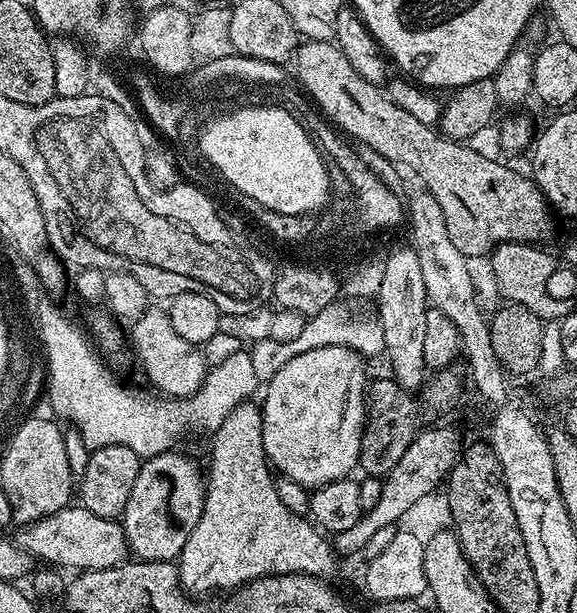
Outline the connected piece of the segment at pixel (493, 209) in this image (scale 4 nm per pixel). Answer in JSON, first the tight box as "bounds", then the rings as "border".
{"bounds":[291,41,554,260],"border":[[[302,41],[292,53],[291,74],[293,78],[297,77],[298,84],[302,86],[300,89],[308,95],[313,106],[342,135],[348,136],[362,147],[373,149],[379,156],[385,157],[398,167],[406,166],[411,173],[417,174],[416,181],[429,190],[431,196],[435,196],[435,204],[443,208],[443,220],[447,220],[447,236],[451,236],[455,248],[459,248],[459,252],[463,252],[466,259],[474,260],[473,258],[480,254],[488,255],[500,242],[541,244],[552,232],[554,215],[543,192],[533,183],[532,177],[525,175],[524,178],[519,171],[504,166],[503,161],[480,155],[464,141],[453,141],[445,137],[440,129],[415,120],[411,112],[403,112],[403,108],[392,102],[380,85],[368,82],[357,74],[335,41]]]}

